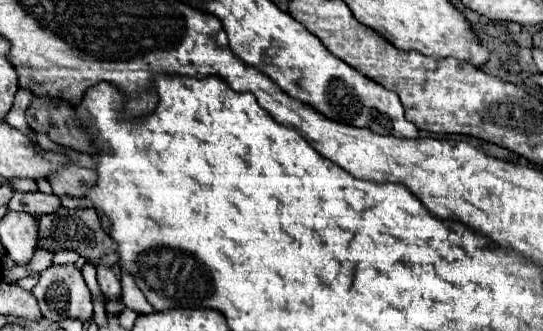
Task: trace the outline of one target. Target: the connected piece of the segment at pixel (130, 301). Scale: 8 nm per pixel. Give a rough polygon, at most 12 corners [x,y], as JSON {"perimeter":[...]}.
{"perimeter":[[122,274],[126,308],[150,314],[154,310],[130,274]]}

